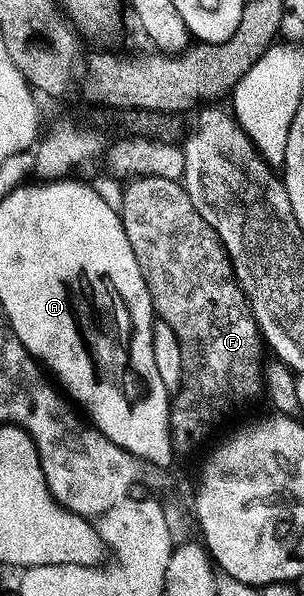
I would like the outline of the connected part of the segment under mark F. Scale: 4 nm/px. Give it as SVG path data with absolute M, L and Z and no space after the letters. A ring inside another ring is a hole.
M133 177L125 185L128 186L120 197L120 205L118 201L118 212L126 231L126 239L130 239L134 259L138 259L138 267L144 273L153 314L161 322L170 325L181 347L183 377L170 401L168 427L173 446L177 450L188 449L192 441L202 440L223 417L230 416L239 405L261 396L264 375L260 361L260 328L256 325L224 244L218 239L214 227L210 227L210 223L198 215L183 184L157 177Z

